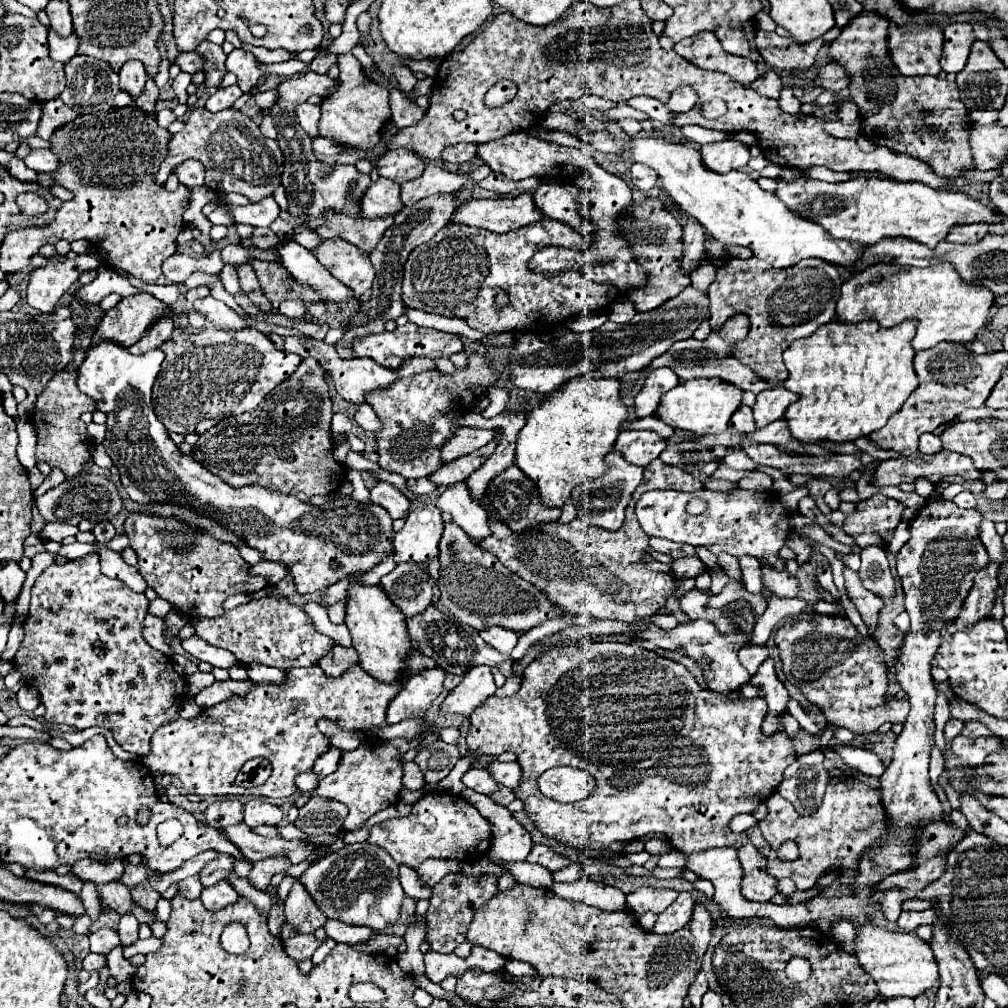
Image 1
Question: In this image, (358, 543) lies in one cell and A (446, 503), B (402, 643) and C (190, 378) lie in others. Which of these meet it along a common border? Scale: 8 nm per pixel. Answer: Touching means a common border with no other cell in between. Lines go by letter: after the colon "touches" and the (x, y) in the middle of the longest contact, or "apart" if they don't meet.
A: apart
B: touches (355, 573)
C: touches (151, 393)

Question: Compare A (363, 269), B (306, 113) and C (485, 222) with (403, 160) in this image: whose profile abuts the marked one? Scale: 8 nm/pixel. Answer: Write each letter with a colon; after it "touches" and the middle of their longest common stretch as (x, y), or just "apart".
A: apart
B: apart
C: apart

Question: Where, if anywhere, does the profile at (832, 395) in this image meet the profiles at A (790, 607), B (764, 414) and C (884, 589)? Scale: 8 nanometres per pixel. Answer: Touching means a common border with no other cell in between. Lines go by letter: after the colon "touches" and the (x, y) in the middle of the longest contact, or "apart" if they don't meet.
A: apart
B: touches (793, 401)
C: apart

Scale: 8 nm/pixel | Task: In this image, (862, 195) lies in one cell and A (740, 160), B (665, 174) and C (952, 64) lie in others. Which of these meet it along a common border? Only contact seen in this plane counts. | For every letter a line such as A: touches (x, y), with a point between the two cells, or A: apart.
A: apart
B: touches (815, 223)
C: apart

